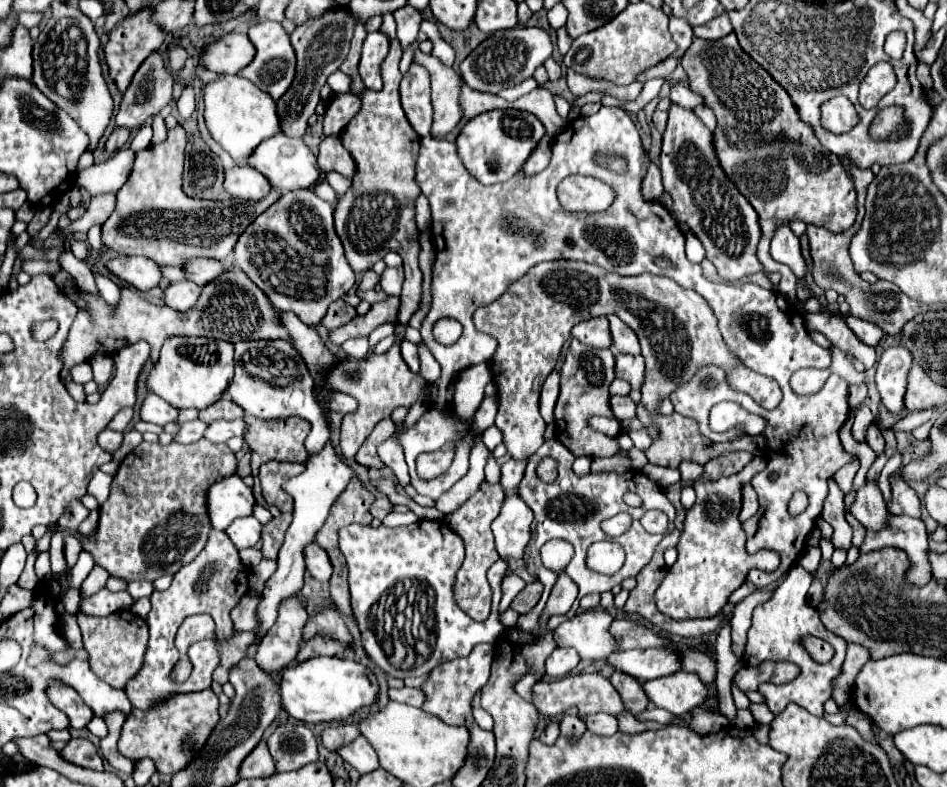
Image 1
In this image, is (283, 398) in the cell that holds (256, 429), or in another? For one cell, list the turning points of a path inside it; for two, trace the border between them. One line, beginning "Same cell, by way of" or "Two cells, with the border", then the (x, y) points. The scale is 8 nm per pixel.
Two cells, with the border (246, 414), (264, 420), (294, 416), (306, 419), (311, 424), (310, 433), (304, 442), (308, 458)

